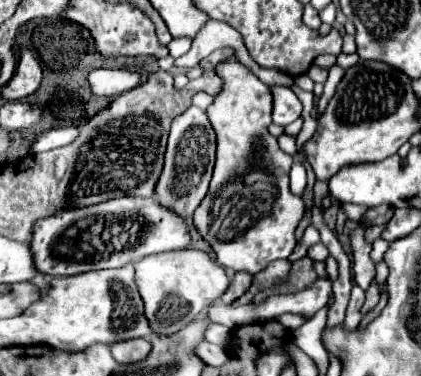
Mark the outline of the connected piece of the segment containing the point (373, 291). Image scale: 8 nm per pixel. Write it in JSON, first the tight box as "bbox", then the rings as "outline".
{"bbox":[363,280,379,314],"outline":[[[373,280],[371,286],[367,288],[367,300],[365,300],[365,304],[363,304],[363,314],[367,314],[367,306],[375,306],[377,302],[379,302],[379,286],[377,286],[377,282]]]}

